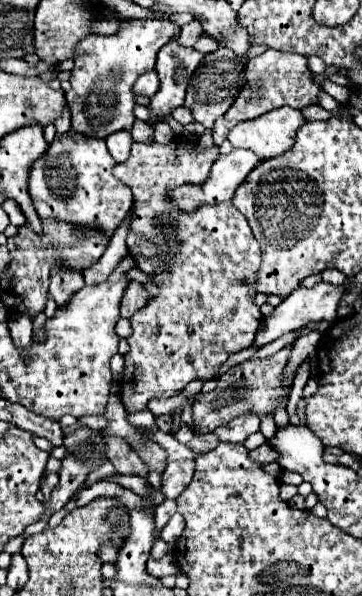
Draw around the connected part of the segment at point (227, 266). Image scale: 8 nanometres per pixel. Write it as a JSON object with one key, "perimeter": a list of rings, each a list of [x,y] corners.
{"perimeter":[[[181,137],[178,141],[171,140],[169,144],[161,144],[161,142],[155,142],[155,140],[151,140],[151,142],[133,142],[131,156],[127,158],[127,162],[125,164],[117,164],[113,168],[113,176],[117,180],[121,180],[123,184],[127,184],[131,188],[131,192],[133,192],[133,208],[131,208],[133,218],[129,222],[129,232],[127,232],[127,252],[133,258],[135,266],[143,274],[151,276],[151,280],[155,284],[153,290],[157,290],[157,294],[151,296],[151,300],[147,300],[147,304],[143,308],[139,308],[139,312],[135,312],[131,316],[131,328],[133,328],[133,332],[127,338],[129,352],[125,354],[125,372],[123,372],[123,378],[119,382],[119,386],[121,386],[121,394],[119,396],[121,396],[121,402],[123,402],[125,410],[129,414],[147,410],[147,402],[151,398],[171,398],[171,396],[177,396],[193,380],[203,380],[203,382],[213,380],[215,374],[217,374],[217,370],[221,368],[221,365],[227,361],[233,352],[241,352],[241,350],[245,350],[245,348],[249,348],[253,344],[255,332],[259,330],[259,324],[263,322],[263,314],[261,314],[259,306],[255,304],[255,296],[257,296],[257,292],[255,292],[255,278],[257,278],[257,272],[259,272],[261,248],[259,248],[259,242],[255,240],[255,236],[253,236],[253,232],[251,232],[251,228],[247,224],[247,218],[241,212],[237,212],[237,208],[231,202],[213,204],[213,206],[211,204],[201,204],[199,210],[195,210],[195,212],[183,212],[169,198],[169,192],[175,190],[175,188],[179,188],[179,186],[193,183],[202,184],[207,179],[211,170],[211,164],[217,160],[217,156],[219,156],[219,148],[215,144],[209,146],[209,148],[199,150],[199,148],[195,148],[193,142],[184,137]]]}

